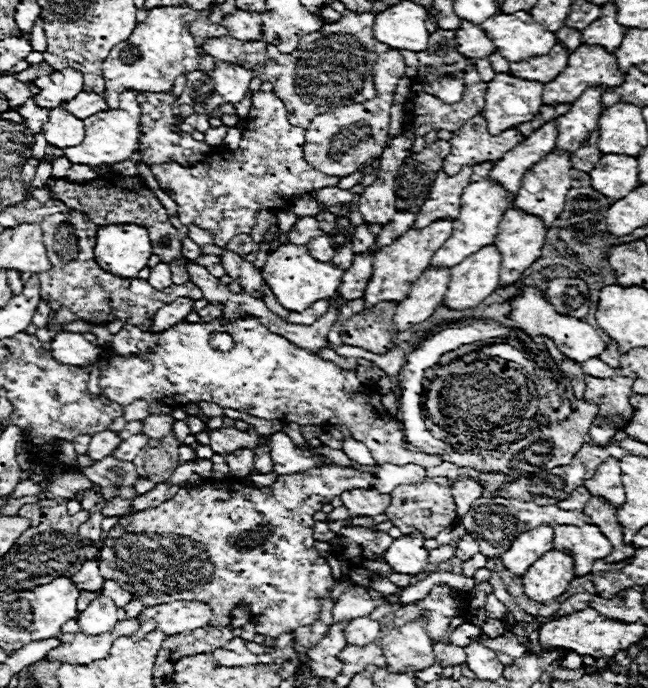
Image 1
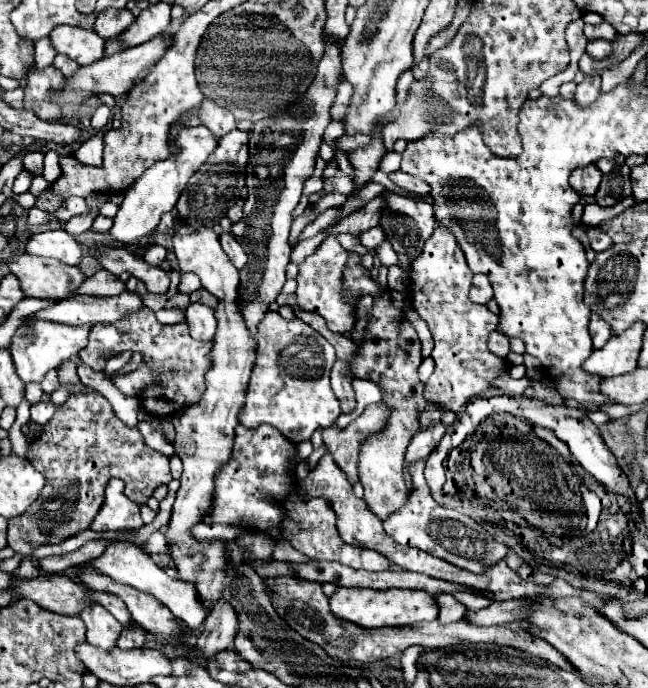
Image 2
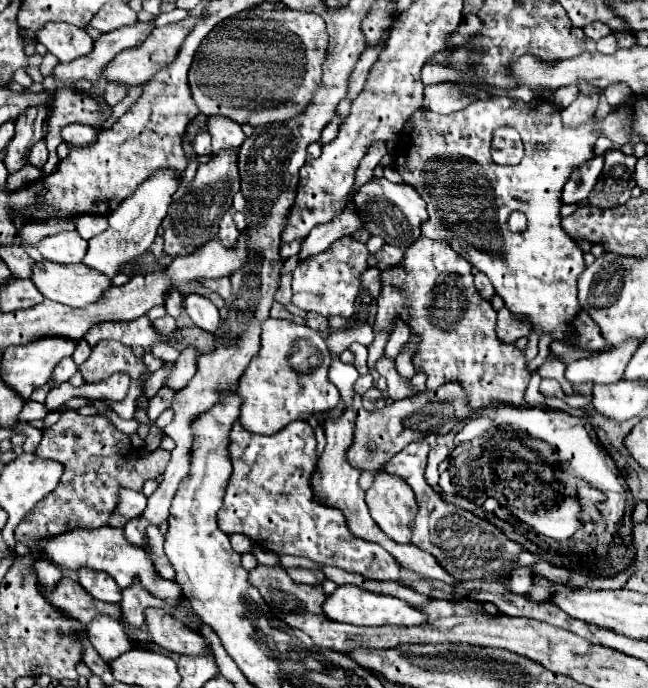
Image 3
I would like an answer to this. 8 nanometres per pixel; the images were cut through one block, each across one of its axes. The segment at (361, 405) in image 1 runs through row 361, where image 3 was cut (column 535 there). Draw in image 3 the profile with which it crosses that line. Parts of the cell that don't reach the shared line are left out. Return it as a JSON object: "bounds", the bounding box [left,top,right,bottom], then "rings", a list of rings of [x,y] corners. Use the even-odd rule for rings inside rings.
{"bounds":[396,98,596,342],"rings":[[[490,98],[478,100],[468,108],[442,116],[428,110],[416,110],[404,124],[396,142],[396,170],[402,180],[424,198],[428,204],[430,218],[420,224],[422,236],[452,242],[456,254],[464,256],[476,270],[484,272],[502,296],[504,304],[516,316],[528,316],[534,330],[540,334],[552,332],[556,340],[572,342],[566,338],[574,316],[580,312],[576,298],[576,280],[584,272],[584,258],[580,246],[564,234],[560,226],[560,196],[570,174],[592,156],[596,136],[592,134],[594,122],[578,128],[564,128],[560,122],[560,108],[548,100],[534,100],[530,104],[514,98]],[[500,126],[512,126],[520,134],[526,156],[515,166],[500,166],[490,158],[490,138]],[[484,150],[484,168],[464,168],[466,162],[480,162]],[[512,210],[522,210],[528,216],[528,228],[524,232],[510,232],[506,228],[506,218]]]}

